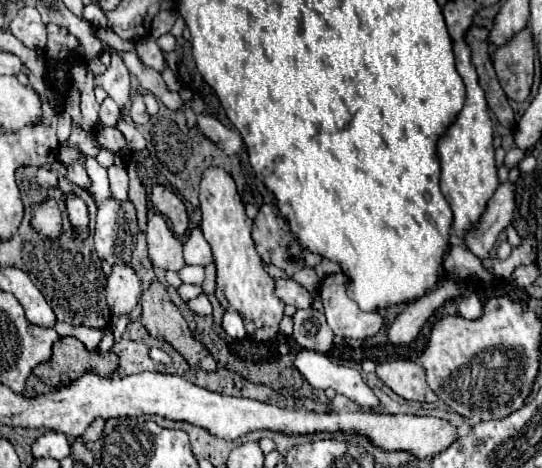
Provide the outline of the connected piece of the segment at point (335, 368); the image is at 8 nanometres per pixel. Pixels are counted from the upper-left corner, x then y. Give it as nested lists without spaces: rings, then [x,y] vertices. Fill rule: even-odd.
[[[302,349],[294,355],[294,367],[304,375],[304,379],[316,389],[332,387],[336,393],[346,395],[362,409],[372,409],[378,405],[372,389],[362,381],[360,373],[352,367],[338,365],[326,355]]]

